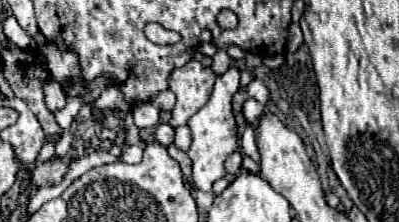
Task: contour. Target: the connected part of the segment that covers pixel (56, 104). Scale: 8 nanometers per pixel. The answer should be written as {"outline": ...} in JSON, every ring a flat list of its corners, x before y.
{"outline":[[49,76,47,86,43,86,43,92,45,92,45,106,47,106,53,114,65,106,65,94,63,94,59,82,57,82,53,76]]}

